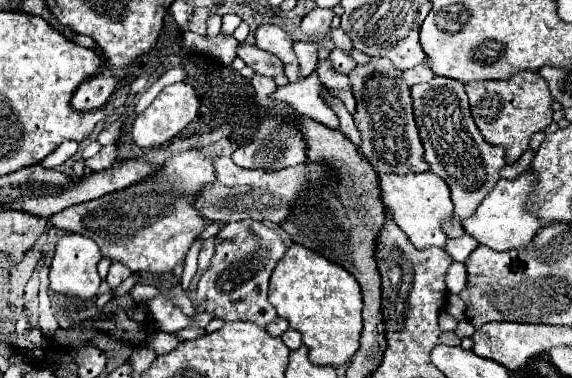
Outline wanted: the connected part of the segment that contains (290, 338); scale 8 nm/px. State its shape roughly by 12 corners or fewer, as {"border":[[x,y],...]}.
{"border":[[289,328],[281,338],[289,350],[301,346],[301,334]]}

